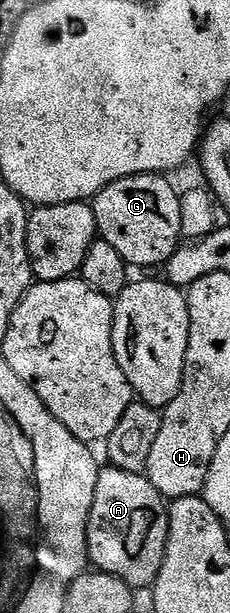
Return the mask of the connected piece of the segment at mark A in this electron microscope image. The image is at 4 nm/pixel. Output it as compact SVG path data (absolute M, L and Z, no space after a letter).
M107 466L97 478L97 490L87 523L87 559L98 571L121 578L132 590L150 589L165 558L169 534L168 505L146 475Z

